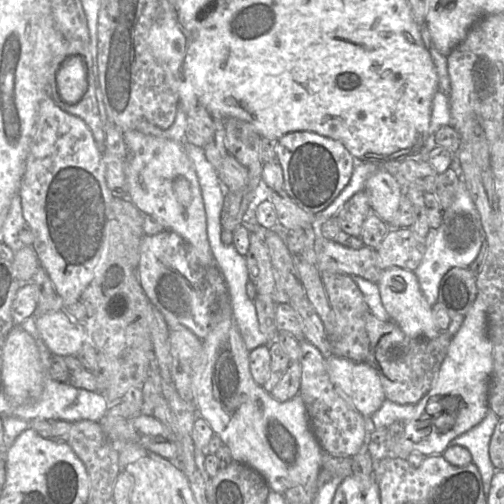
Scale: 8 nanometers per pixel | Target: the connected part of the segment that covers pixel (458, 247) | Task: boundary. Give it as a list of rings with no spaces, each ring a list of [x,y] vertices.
[[[460,179],[452,205],[443,211],[442,222],[436,230],[430,230],[426,238],[426,251],[414,271],[420,289],[432,307],[438,302],[439,286],[443,276],[451,268],[469,268],[477,258],[484,240],[487,240],[480,214],[470,196],[465,183]]]

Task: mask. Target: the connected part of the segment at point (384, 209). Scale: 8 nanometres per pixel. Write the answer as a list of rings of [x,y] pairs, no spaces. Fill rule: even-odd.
[[[379,169],[367,179],[364,190],[372,211],[386,223],[391,223],[399,209],[404,190],[394,176]]]

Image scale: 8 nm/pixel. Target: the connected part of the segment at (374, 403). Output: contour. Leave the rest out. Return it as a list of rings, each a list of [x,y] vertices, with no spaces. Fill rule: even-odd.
[[[332,354],[325,365],[336,390],[364,417],[371,417],[386,400],[379,375],[369,364]]]

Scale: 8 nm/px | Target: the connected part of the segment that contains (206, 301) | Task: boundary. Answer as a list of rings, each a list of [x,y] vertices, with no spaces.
[[[168,229],[154,235],[143,235],[138,281],[149,302],[163,315],[168,327],[184,326],[201,340],[213,328],[216,295],[219,300],[226,300],[227,285],[219,268],[202,264],[195,249]]]

